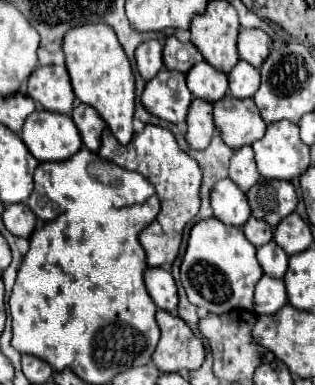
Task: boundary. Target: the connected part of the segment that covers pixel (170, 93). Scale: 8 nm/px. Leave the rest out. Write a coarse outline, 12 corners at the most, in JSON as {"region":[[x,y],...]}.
{"region":[[162,69],[146,83],[142,105],[184,123],[192,93],[184,73]]}

